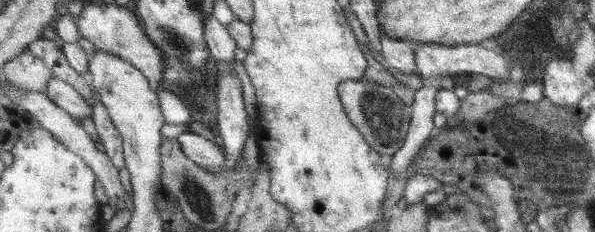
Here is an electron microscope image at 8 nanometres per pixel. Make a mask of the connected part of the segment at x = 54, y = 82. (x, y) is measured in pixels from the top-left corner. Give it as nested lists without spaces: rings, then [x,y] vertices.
[[[53,77],[49,80],[47,86],[49,86],[47,95],[59,107],[65,109],[69,115],[72,115],[79,121],[81,119],[89,119],[89,117],[93,119],[94,111],[90,103],[73,85],[69,85],[67,81]]]

